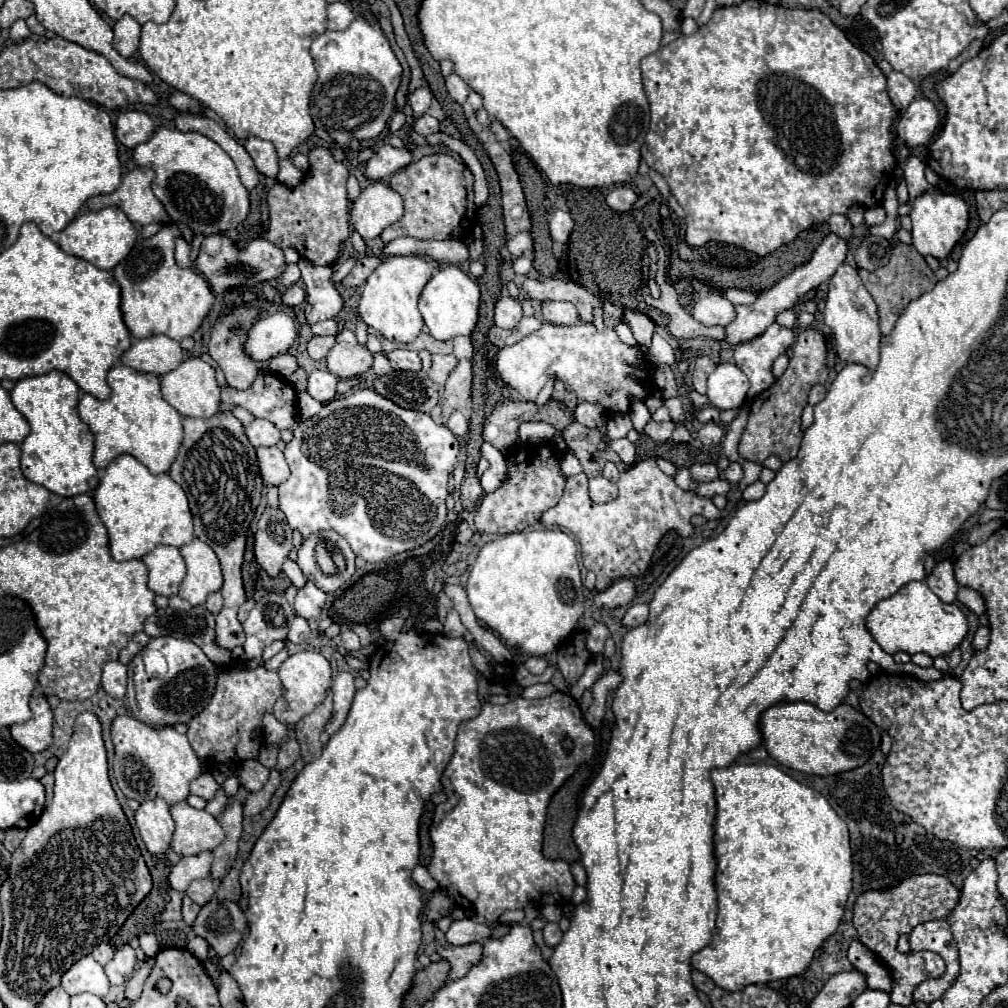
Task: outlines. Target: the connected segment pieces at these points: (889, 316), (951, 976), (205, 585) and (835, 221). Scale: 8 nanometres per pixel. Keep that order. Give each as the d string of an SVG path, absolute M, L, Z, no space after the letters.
M912 244L894 246L894 250L890 254L890 262L886 264L886 274L872 274L866 270L858 270L858 272L860 272L860 278L866 286L866 290L872 294L874 302L878 304L880 332L884 336L888 336L892 332L898 316L902 314L902 308L906 308L906 304L910 300L916 300L922 292L928 292L930 288L934 288L934 284L938 282L938 280L934 280L934 272L926 264L924 256Z
M932 920L932 922L918 924L910 932L910 946L912 950L934 950L946 962L946 976L938 980L926 980L926 984L950 984L950 980L956 980L958 948L954 944L946 920Z
M198 538L182 546L180 552L186 560L188 572L184 582L180 584L178 596L188 600L192 606L202 606L208 594L218 592L222 588L224 580L220 572L220 560L216 558L214 550Z
M836 214L836 216L832 216L830 218L830 230L836 234L836 236L840 236L842 240L846 240L846 242L850 242L852 240L852 224L848 222L848 218L846 216L840 216L840 214Z

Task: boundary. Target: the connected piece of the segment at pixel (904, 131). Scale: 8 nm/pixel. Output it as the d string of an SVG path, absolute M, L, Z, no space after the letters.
M920 98L908 106L896 130L898 138L906 140L908 146L922 146L930 142L938 126L940 126L940 116L934 102L930 102L928 98Z

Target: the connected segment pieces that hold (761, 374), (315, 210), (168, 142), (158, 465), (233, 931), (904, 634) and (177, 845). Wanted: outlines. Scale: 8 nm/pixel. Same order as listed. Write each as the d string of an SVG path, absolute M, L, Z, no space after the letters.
M774 322L758 338L750 342L742 342L734 348L736 366L750 380L748 396L756 396L766 388L770 388L770 384L774 382L772 362L780 354L784 354L786 348L792 346L792 342L794 342L794 332Z
M314 148L308 154L310 170L298 188L276 184L268 192L270 228L262 234L278 248L294 246L302 258L318 266L328 266L340 256L340 244L350 234L350 200L346 194L348 168L336 162L328 148Z
M160 128L154 136L134 148L134 162L156 172L154 194L162 200L174 222L188 224L194 234L222 234L234 230L250 214L248 190L240 182L232 158L210 138L198 132Z
M116 364L108 372L108 386L112 388L112 396L108 400L98 400L90 394L84 394L78 404L80 418L96 436L94 466L102 470L116 456L132 454L146 464L150 472L168 472L182 444L182 416L162 398L160 378L156 374L144 374L124 364Z
M214 898L206 906L202 906L192 924L192 930L196 932L196 936L202 936L208 946L212 946L222 958L234 952L240 944L246 930L246 918L236 902L220 902Z
M908 582L894 596L876 604L868 616L868 630L888 654L924 652L932 658L948 656L968 634L968 620L956 604L942 602L924 582Z
M178 802L170 808L170 812L176 820L176 832L172 840L172 850L176 854L192 856L204 850L214 850L224 840L222 826L206 810L196 810L186 802Z

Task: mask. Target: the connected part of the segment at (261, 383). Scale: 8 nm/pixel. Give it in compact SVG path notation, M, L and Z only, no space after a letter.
M260 372L248 390L222 388L222 404L242 406L256 418L270 420L278 430L298 424L294 388L270 372Z

